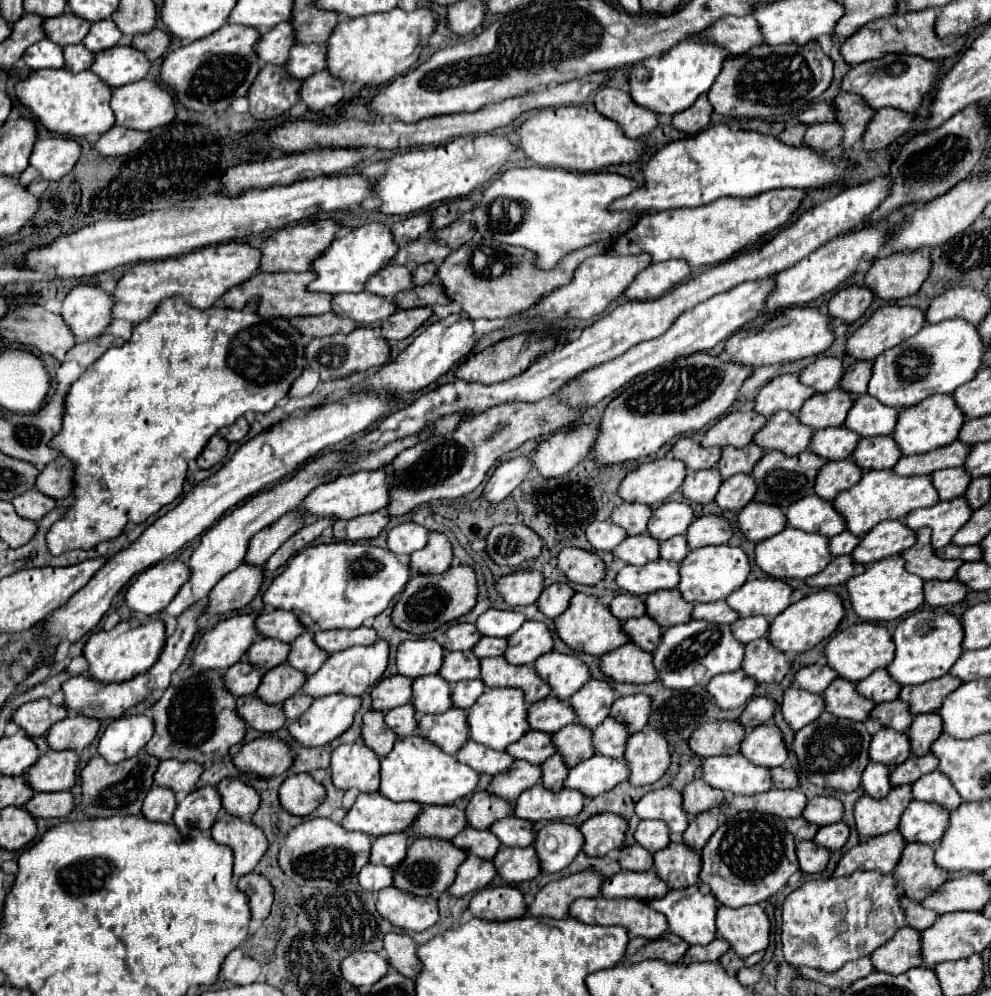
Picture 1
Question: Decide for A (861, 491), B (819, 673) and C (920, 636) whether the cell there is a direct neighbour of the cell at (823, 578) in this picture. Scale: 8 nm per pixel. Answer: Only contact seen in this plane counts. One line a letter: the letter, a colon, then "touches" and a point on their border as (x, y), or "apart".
A: apart
B: apart
C: apart

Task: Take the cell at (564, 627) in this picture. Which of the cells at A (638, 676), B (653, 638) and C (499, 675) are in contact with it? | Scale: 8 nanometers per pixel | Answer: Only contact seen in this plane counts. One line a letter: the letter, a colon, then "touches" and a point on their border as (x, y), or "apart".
A: touches (615, 649)
B: touches (625, 632)
C: apart

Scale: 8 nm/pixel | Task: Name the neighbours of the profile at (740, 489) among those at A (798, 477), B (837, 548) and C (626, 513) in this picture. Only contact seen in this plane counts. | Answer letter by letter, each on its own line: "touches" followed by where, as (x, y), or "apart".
A: touches (756, 483)
B: apart
C: apart

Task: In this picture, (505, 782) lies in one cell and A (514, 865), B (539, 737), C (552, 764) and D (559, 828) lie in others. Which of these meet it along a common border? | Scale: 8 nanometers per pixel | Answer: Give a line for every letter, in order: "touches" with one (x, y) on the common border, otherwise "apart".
A: apart
B: touches (528, 761)
C: touches (541, 773)
D: apart

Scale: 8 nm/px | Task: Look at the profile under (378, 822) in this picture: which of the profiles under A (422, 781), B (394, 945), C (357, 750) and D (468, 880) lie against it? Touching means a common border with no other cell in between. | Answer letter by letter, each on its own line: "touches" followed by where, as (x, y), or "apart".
A: touches (401, 801)
B: apart
C: touches (370, 792)
D: apart

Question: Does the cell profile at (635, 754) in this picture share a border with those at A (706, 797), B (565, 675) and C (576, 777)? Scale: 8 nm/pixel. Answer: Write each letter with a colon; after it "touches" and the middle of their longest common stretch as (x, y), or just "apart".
A: apart
B: apart
C: touches (628, 767)

